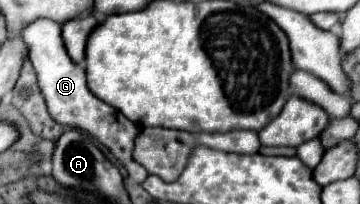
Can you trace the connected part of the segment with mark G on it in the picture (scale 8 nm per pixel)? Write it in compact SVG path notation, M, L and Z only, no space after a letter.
M40 18L24 28L22 38L30 48L28 58L36 70L38 86L46 98L46 106L48 106L48 112L54 118L54 122L82 130L88 136L94 136L102 146L106 146L124 164L130 178L134 178L136 182L142 182L148 176L148 172L144 170L144 166L140 166L132 158L134 140L136 140L136 134L140 134L140 128L134 122L130 122L120 110L102 102L88 90L86 72L80 66L76 66L72 62L72 58L68 58L68 54L66 54L60 24Z

